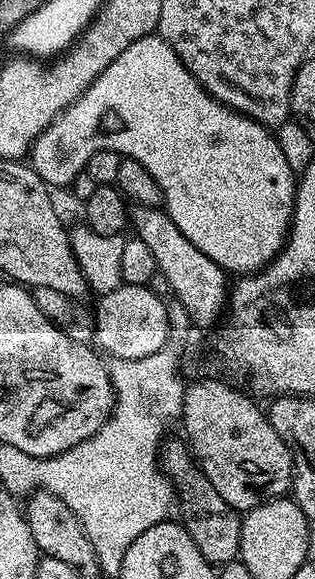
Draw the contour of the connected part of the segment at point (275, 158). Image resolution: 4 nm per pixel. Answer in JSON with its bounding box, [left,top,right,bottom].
[28,35,296,275]

